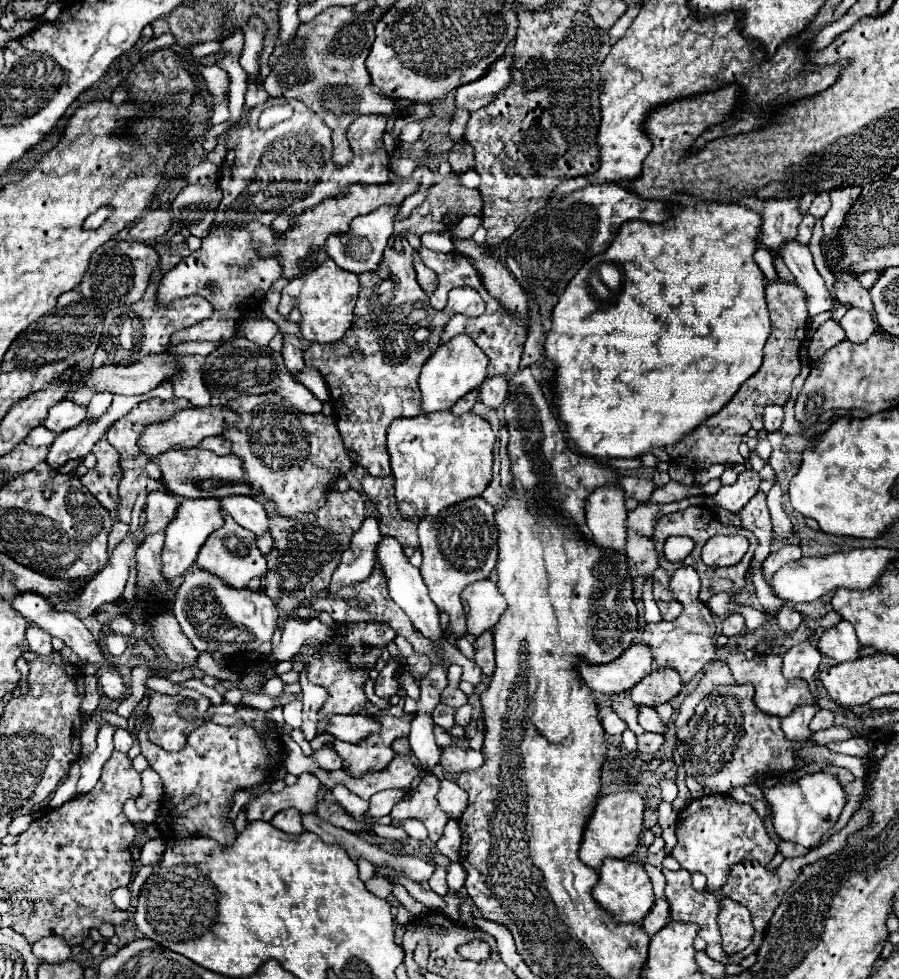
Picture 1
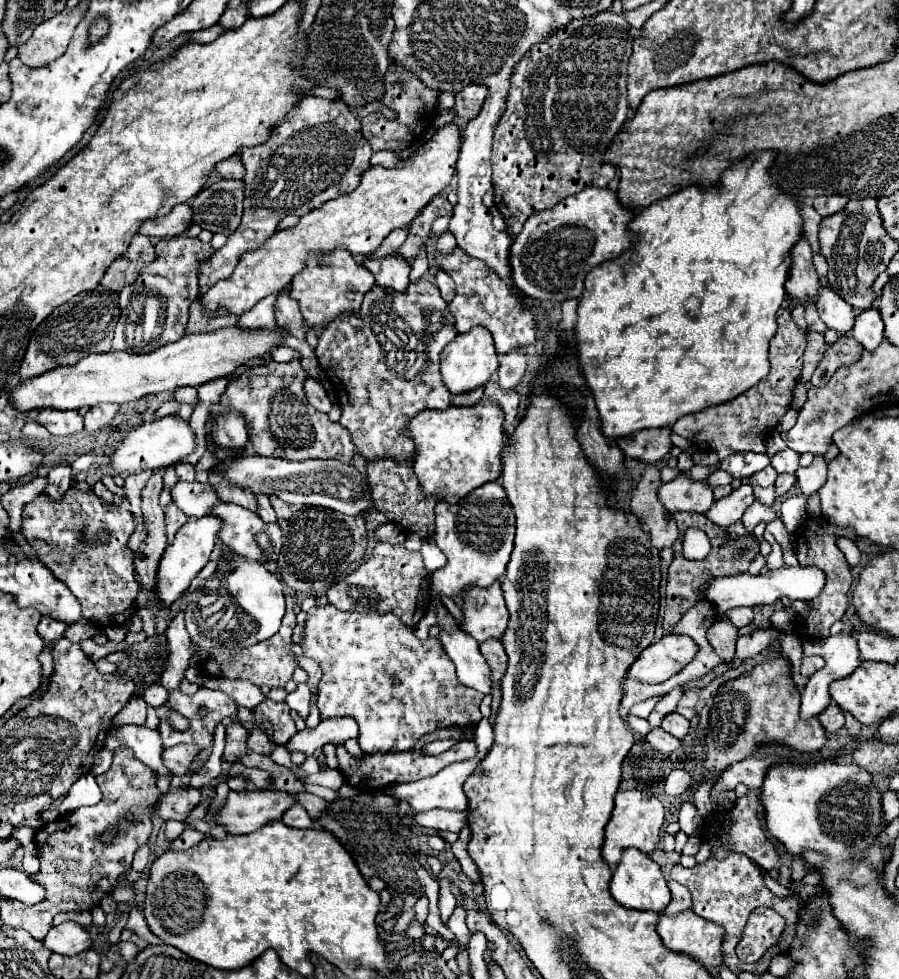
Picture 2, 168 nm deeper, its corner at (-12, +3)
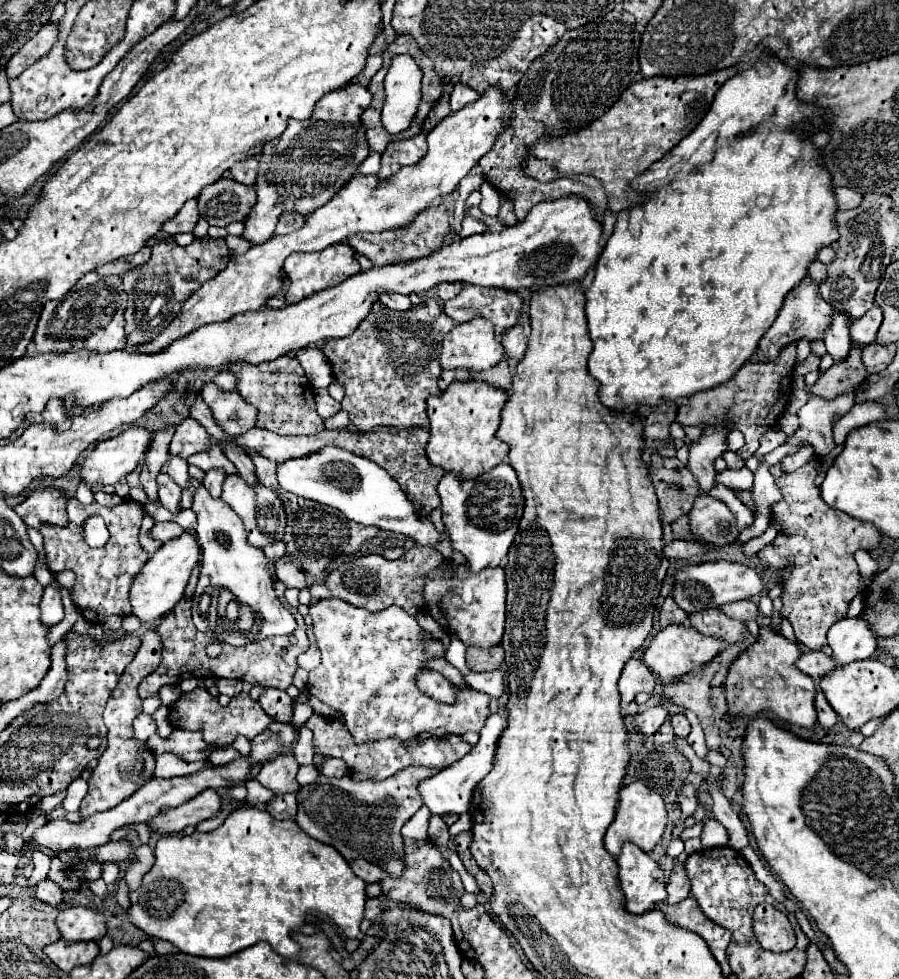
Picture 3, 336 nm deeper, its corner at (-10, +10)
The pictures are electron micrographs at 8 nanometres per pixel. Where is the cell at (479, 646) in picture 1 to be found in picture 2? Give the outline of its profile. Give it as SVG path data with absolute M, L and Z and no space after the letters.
M491 638L489 642L483 642L479 646L479 650L481 650L481 654L483 654L483 658L485 658L485 662L489 664L491 670L505 672L505 668L507 668L507 654L505 654L503 644L499 640Z

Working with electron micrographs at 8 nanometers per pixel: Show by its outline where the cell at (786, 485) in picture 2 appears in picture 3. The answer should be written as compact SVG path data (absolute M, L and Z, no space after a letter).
M803 447L803 451L799 451L799 453L795 453L795 455L787 455L787 457L781 461L781 471L783 471L783 473L795 471L795 469L803 467L811 457L813 457L813 449L811 449L811 447L809 447L809 449Z

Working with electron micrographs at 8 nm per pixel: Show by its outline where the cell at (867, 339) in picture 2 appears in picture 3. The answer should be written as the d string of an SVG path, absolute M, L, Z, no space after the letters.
M871 307L863 317L855 319L853 325L851 325L851 337L855 343L859 345L869 345L877 339L877 331L881 327L881 319L883 319L883 313L881 313L881 307Z

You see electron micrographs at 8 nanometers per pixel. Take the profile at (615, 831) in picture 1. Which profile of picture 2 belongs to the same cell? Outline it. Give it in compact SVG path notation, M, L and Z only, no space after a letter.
M639 790L629 792L617 792L615 794L615 808L611 814L611 820L605 828L605 844L603 844L603 858L605 862L615 868L625 848L637 848L645 854L653 854L659 846L659 834L665 822L665 810L663 804L655 796L647 796Z

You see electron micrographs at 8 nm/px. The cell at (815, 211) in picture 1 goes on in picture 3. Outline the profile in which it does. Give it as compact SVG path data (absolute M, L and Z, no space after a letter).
M835 187L835 201L837 201L837 209L853 209L861 203L861 195L847 189L847 187Z

